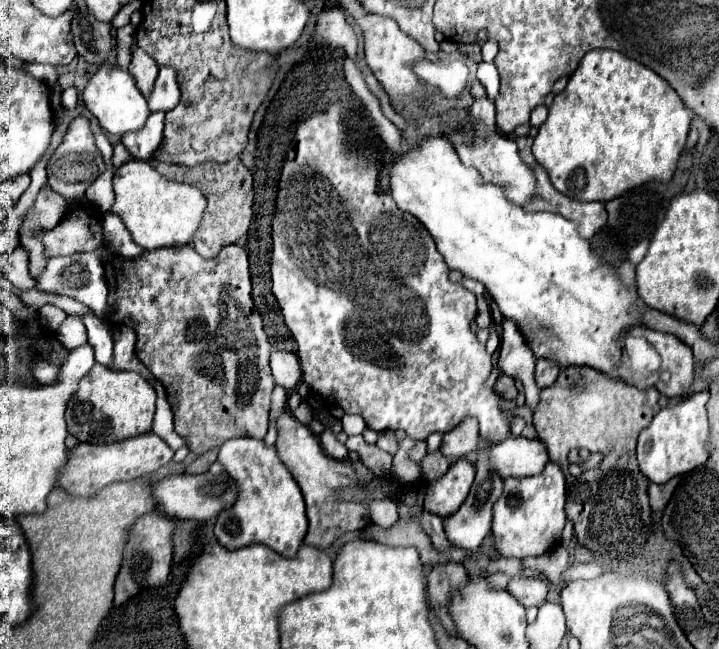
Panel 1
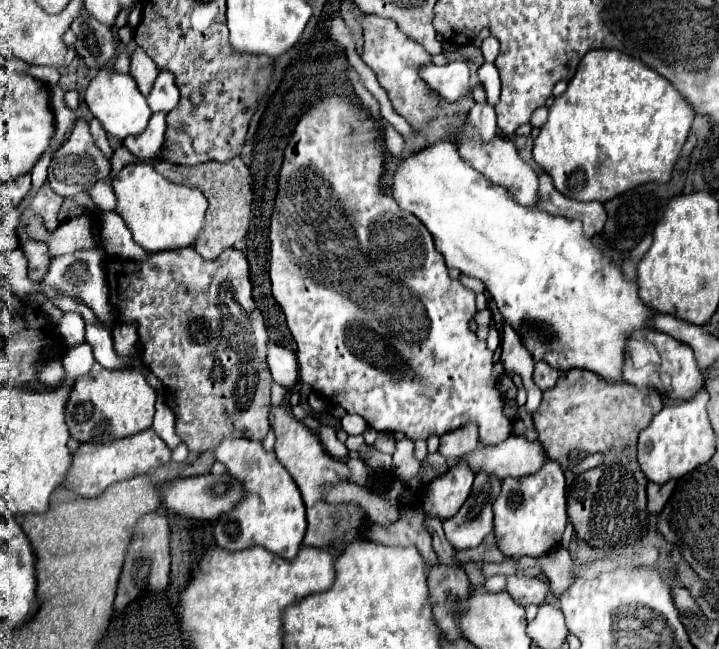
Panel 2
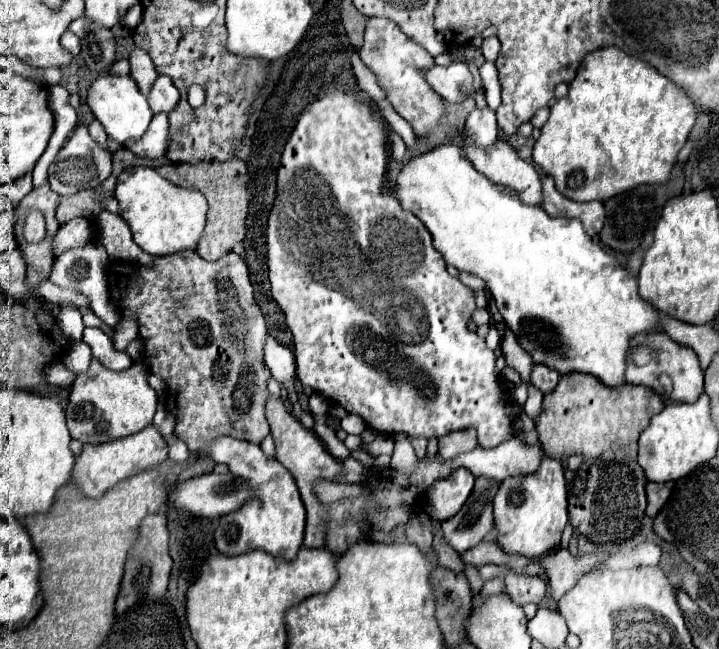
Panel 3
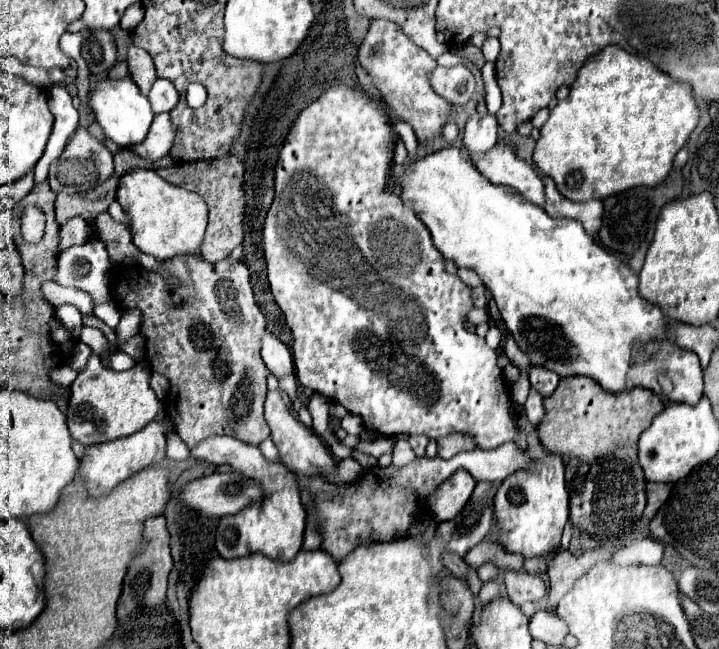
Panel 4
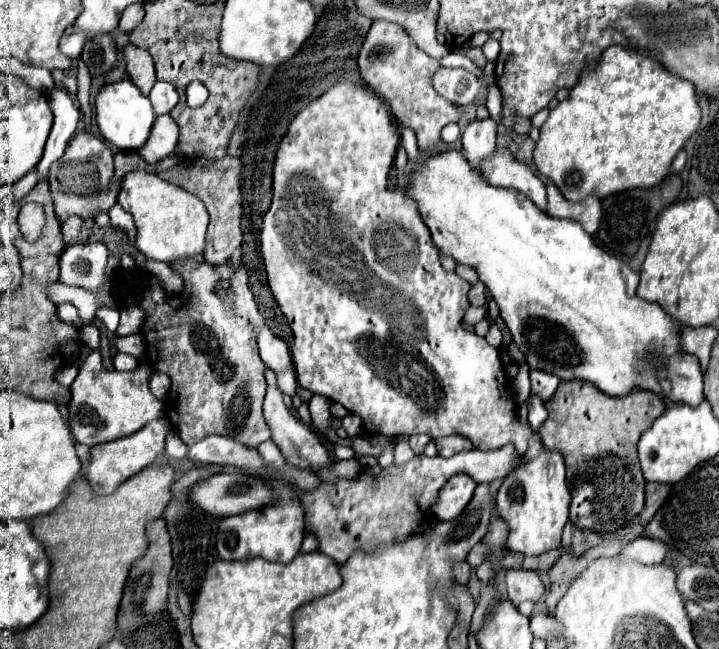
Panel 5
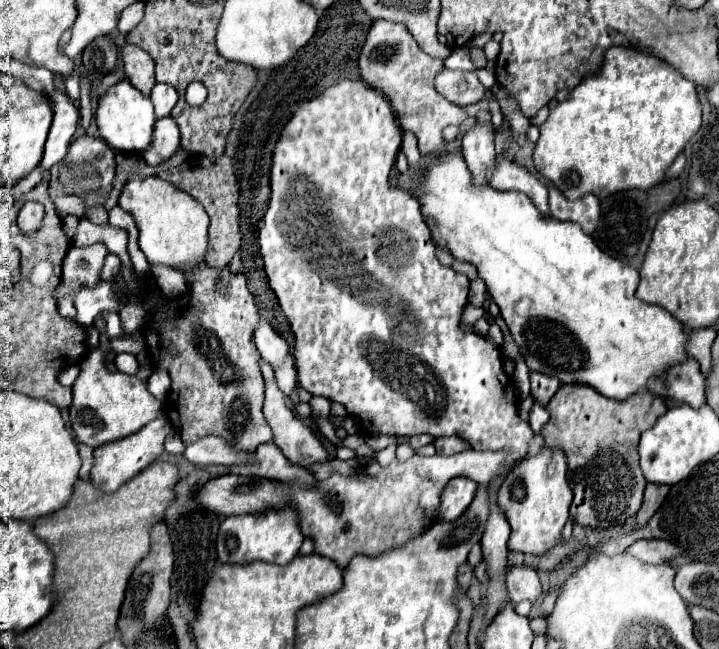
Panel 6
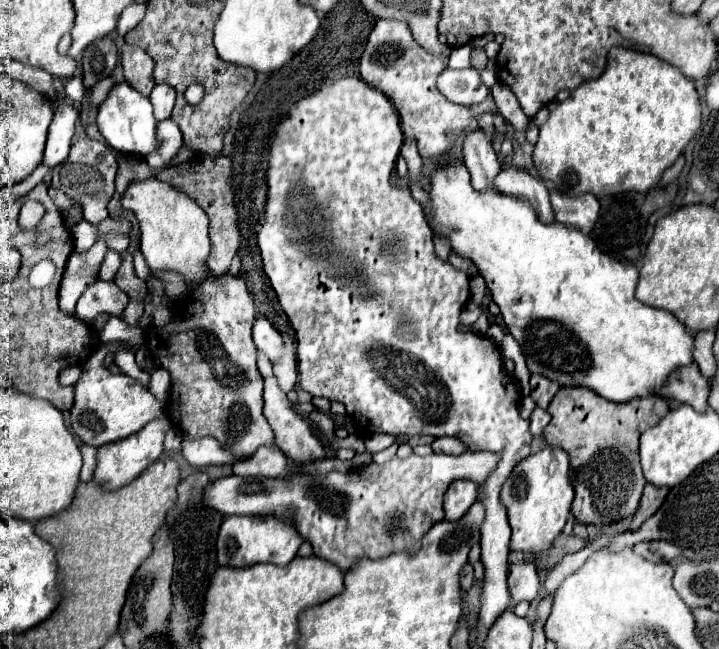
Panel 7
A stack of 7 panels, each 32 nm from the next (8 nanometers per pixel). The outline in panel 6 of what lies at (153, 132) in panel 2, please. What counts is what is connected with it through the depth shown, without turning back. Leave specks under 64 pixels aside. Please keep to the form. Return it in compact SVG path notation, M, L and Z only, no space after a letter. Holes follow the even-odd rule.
M168 116L156 122L156 140L152 140L152 148L144 152L144 160L150 166L160 166L180 148L180 130L178 124Z

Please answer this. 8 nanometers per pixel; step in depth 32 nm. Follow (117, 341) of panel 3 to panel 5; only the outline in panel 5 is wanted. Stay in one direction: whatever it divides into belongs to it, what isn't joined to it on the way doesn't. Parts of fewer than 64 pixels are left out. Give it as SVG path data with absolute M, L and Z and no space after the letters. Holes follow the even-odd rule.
M124 306L120 308L120 332L118 336L130 336L140 332L144 324L144 310L140 306Z

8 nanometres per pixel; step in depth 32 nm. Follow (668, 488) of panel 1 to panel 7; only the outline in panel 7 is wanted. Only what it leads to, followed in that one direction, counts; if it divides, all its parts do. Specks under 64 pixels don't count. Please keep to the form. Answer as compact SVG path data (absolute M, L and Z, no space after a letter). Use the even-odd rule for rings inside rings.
M646 484L640 506L634 514L634 530L662 506L662 502L666 500L666 494L668 494L668 488L656 488L652 484Z

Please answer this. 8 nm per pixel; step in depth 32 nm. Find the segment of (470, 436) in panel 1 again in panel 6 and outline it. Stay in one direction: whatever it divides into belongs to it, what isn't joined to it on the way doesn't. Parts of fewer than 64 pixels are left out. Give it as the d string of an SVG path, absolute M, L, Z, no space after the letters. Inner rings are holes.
M450 436L450 438L436 438L434 448L436 452L442 452L442 454L458 454L458 452L468 450L468 444L464 444L464 440L456 436Z

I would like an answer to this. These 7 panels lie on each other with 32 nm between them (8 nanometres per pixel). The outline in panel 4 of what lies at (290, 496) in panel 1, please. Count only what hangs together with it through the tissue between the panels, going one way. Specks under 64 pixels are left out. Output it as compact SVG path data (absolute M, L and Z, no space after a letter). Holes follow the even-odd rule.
M212 436L204 442L196 444L190 450L190 456L198 462L212 462L212 464L230 464L236 472L252 476L260 480L260 486L266 494L264 504L254 504L244 512L224 516L218 524L216 532L216 550L222 558L242 558L248 554L264 554L270 560L290 562L302 548L304 528L306 528L306 510L300 502L300 490L296 480L284 466L268 462L258 446L244 444L232 436Z

